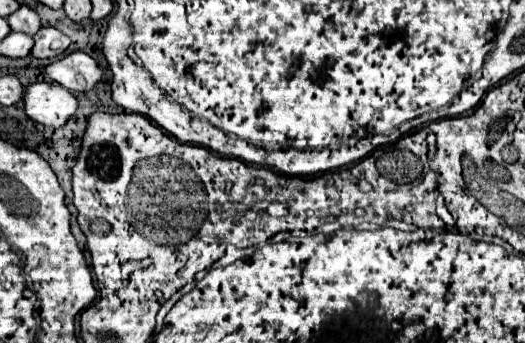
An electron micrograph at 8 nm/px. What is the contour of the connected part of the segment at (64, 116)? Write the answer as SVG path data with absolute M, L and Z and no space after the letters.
M32 84L24 90L24 102L26 102L26 114L50 128L64 128L66 122L76 114L78 100L72 92L58 84Z

